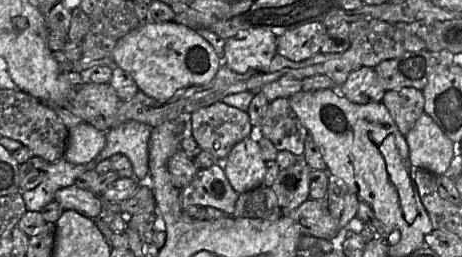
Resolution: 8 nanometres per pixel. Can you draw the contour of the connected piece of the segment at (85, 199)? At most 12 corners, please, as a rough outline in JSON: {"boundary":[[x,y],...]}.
{"boundary":[[75,184],[56,191],[63,210],[92,219],[120,213],[118,203]]}

